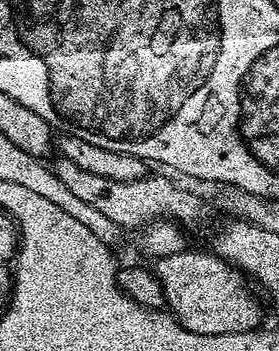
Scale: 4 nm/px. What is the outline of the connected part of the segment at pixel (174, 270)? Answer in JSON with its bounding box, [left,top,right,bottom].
[153,251,263,335]

